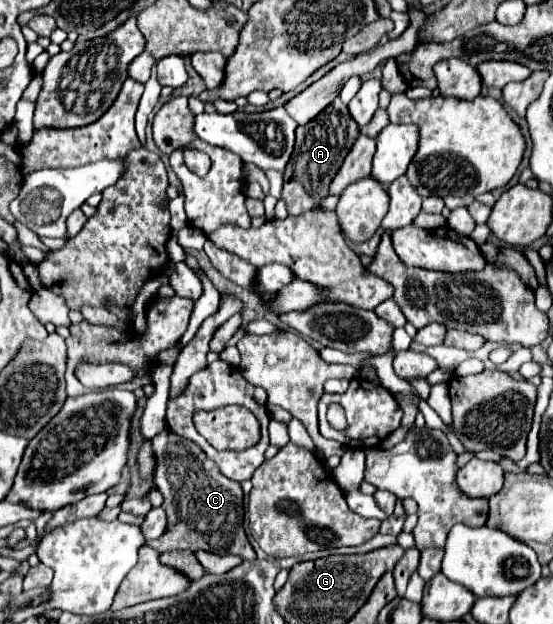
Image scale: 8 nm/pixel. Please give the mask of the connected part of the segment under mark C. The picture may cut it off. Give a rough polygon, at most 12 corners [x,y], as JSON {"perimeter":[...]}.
{"perimeter":[[151,438],[157,552],[255,560],[243,490],[191,440]]}

